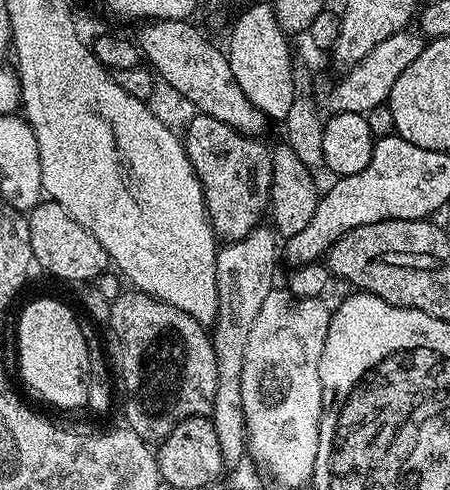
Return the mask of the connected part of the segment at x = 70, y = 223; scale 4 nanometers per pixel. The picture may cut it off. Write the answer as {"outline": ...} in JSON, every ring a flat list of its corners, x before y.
{"outline":[[49,199,39,201,35,209,29,210,28,220,35,262,39,266,42,264,52,276,62,281,90,283,111,268,112,262,104,247,100,247,96,238,84,231,84,227,80,227,80,223,60,207,60,203]]}

